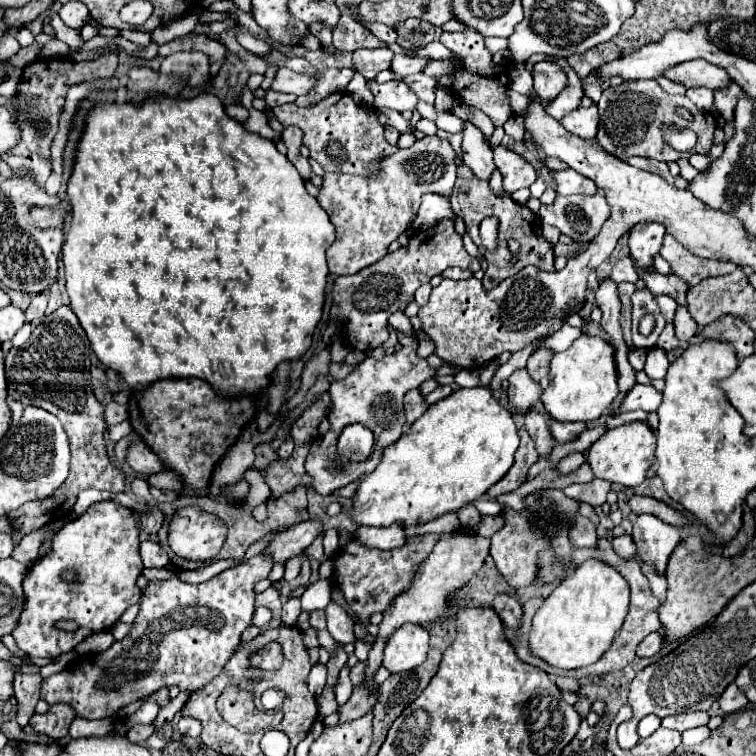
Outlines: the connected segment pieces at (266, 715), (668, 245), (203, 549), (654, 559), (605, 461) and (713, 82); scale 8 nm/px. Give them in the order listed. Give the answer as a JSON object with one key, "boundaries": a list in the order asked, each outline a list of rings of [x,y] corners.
{"boundaries":[[[[228,686],[224,690],[220,700],[217,700],[217,709],[224,720],[234,724],[242,732],[268,730],[282,720],[282,712],[258,712],[252,702],[252,694],[234,686]]],[[[670,234],[664,236],[662,244],[662,258],[666,258],[672,266],[672,272],[680,276],[688,284],[698,284],[702,278],[708,276],[724,276],[734,272],[738,266],[728,262],[728,260],[708,260],[708,258],[698,258],[690,254],[684,246],[680,246]]],[[[196,506],[178,508],[168,528],[168,544],[186,560],[212,560],[226,540],[224,522]]],[[[642,514],[634,522],[632,538],[636,544],[636,558],[652,566],[658,576],[664,576],[668,558],[680,544],[680,530],[660,522],[652,514]]],[[[630,422],[622,424],[618,428],[612,428],[604,432],[588,450],[586,462],[592,466],[592,472],[596,478],[608,480],[608,482],[618,482],[622,486],[638,486],[646,480],[646,474],[650,466],[654,466],[656,456],[656,434],[648,426],[648,422]]],[[[690,60],[690,62],[682,62],[678,66],[674,66],[672,70],[668,70],[664,74],[666,78],[684,84],[686,88],[710,88],[710,90],[722,90],[724,86],[728,86],[728,82],[732,82],[732,78],[728,78],[728,72],[722,66],[704,62],[704,60]]]]}

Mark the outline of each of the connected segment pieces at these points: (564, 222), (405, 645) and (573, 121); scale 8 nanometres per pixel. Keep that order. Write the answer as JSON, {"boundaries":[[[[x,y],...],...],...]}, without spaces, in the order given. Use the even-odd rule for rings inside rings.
{"boundaries":[[[[598,190],[592,196],[558,196],[550,206],[540,206],[538,210],[542,224],[556,226],[576,242],[596,238],[600,226],[608,220],[608,214],[610,206],[604,198],[604,190]]],[[[404,624],[384,646],[384,666],[390,672],[410,672],[426,660],[428,630],[420,624]]],[[[580,106],[580,108],[572,110],[572,114],[566,114],[560,120],[560,124],[568,132],[572,132],[572,134],[584,138],[584,140],[594,138],[596,130],[598,130],[598,108],[596,106],[590,106],[590,108]]]]}

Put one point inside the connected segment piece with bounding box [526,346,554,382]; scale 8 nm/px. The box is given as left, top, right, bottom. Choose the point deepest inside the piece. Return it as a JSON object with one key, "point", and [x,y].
{"point":[537,365]}

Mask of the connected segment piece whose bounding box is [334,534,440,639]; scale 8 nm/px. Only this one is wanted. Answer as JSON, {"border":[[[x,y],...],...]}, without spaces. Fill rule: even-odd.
{"border":[[[426,534],[426,536],[412,536],[406,540],[404,546],[394,550],[376,550],[368,548],[358,540],[350,540],[340,554],[334,556],[334,576],[336,586],[342,590],[348,606],[352,608],[358,617],[358,623],[354,624],[354,634],[357,639],[363,639],[366,635],[366,627],[370,625],[370,616],[376,612],[384,612],[386,606],[404,590],[408,590],[416,566],[430,554],[432,546],[438,542],[440,534]]]}

